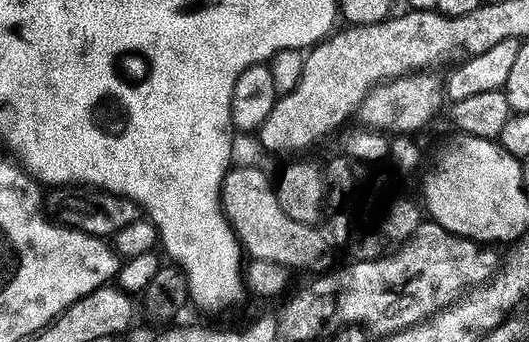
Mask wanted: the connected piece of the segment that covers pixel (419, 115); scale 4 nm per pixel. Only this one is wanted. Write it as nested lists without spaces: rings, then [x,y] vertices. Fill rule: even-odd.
[[[416,72],[376,87],[358,109],[361,124],[379,133],[399,136],[413,136],[426,128],[446,101],[443,78],[432,74]]]

